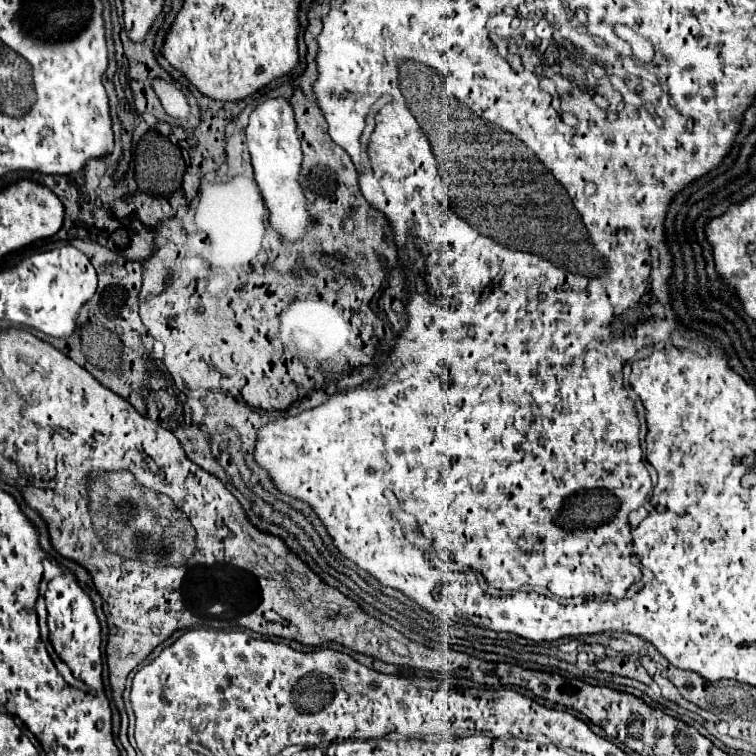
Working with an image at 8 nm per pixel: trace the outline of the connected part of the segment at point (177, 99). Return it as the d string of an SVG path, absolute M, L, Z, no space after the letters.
M154 79L152 81L152 89L158 95L164 111L174 117L174 119L188 119L190 115L190 105L184 97L184 93L180 89L176 89L172 83L164 81L164 79Z

